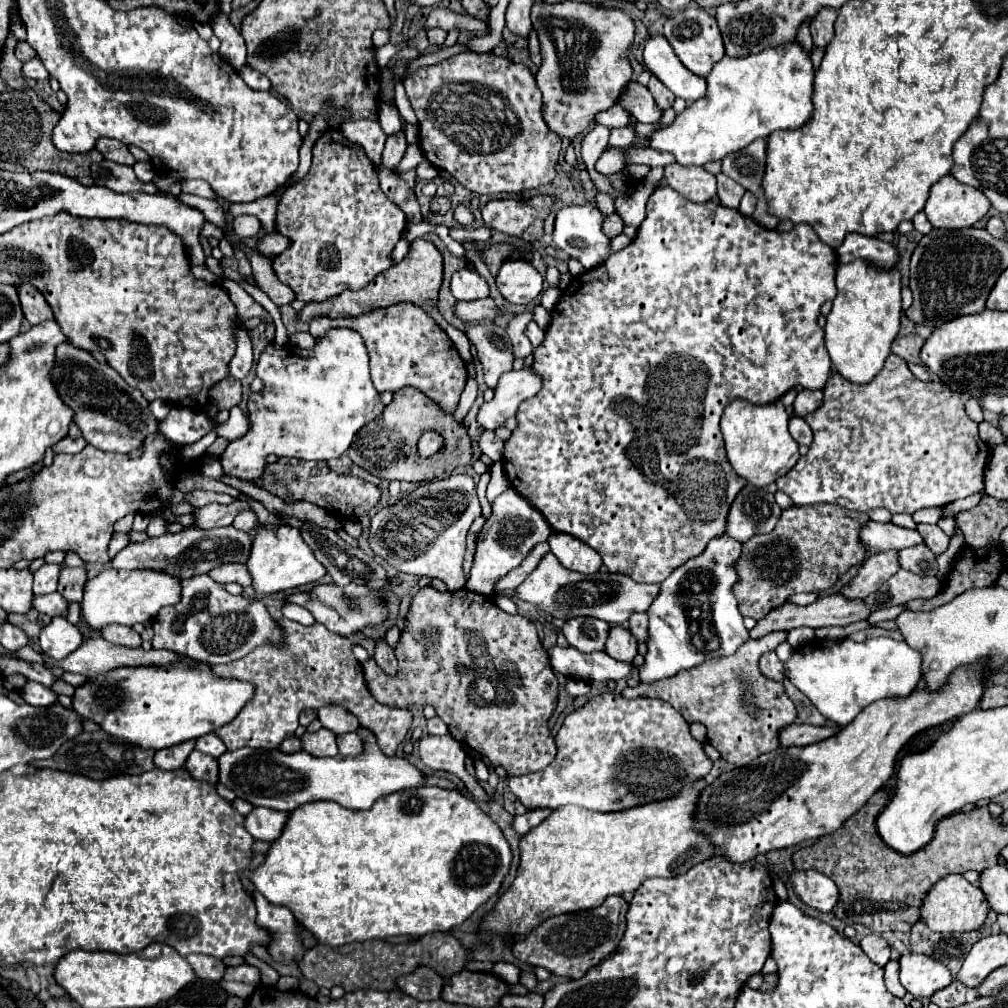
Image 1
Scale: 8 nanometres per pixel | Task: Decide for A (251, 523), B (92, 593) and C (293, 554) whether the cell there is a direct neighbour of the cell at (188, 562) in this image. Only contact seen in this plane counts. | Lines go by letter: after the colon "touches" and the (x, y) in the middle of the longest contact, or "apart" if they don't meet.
A: touches (241, 530)
B: touches (145, 568)
C: touches (250, 548)

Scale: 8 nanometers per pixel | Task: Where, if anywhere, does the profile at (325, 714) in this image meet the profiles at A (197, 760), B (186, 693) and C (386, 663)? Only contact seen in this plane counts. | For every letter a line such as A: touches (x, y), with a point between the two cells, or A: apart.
A: apart
B: apart
C: apart

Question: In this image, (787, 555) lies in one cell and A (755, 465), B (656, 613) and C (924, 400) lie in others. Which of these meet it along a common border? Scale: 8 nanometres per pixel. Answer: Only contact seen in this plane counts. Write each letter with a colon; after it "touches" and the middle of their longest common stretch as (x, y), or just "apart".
A: apart
B: touches (736, 582)
C: touches (831, 503)

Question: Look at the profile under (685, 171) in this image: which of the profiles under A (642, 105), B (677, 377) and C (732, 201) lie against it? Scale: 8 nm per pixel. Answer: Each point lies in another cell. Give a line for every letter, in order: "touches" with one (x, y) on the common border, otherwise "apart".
A: apart
B: touches (685, 196)
C: touches (716, 185)

